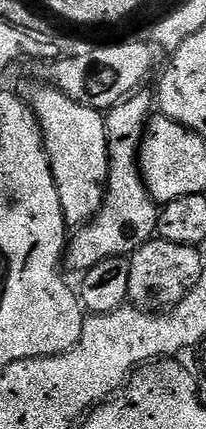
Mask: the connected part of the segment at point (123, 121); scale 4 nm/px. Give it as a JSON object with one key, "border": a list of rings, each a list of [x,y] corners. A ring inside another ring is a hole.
{"border":[[[135,92],[105,111],[106,139],[108,140],[108,164],[110,175],[106,181],[106,198],[100,212],[86,226],[77,227],[69,239],[64,255],[78,272],[90,270],[100,260],[126,258],[135,254],[158,232],[159,203],[142,183],[142,171],[138,169],[138,149],[142,147],[142,136],[146,124],[152,117],[152,98],[146,92]]]}

